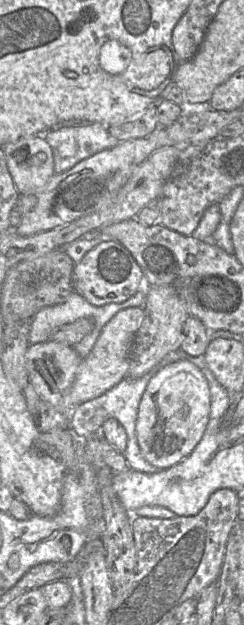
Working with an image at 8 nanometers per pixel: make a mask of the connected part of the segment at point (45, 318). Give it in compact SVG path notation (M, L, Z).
M146 283L129 299L120 303L107 303L104 305L93 305L89 303L83 296L75 290L69 295L67 300L63 303L46 306L41 308L30 320L29 343L34 344L44 342L51 339L52 334L59 327L75 322L84 317L91 318L94 326L89 334L87 334L81 341L73 345L76 352L81 358L86 357L92 350L96 340L98 339L102 328L105 324L120 310L128 307L142 307L145 301L145 290L148 287Z

